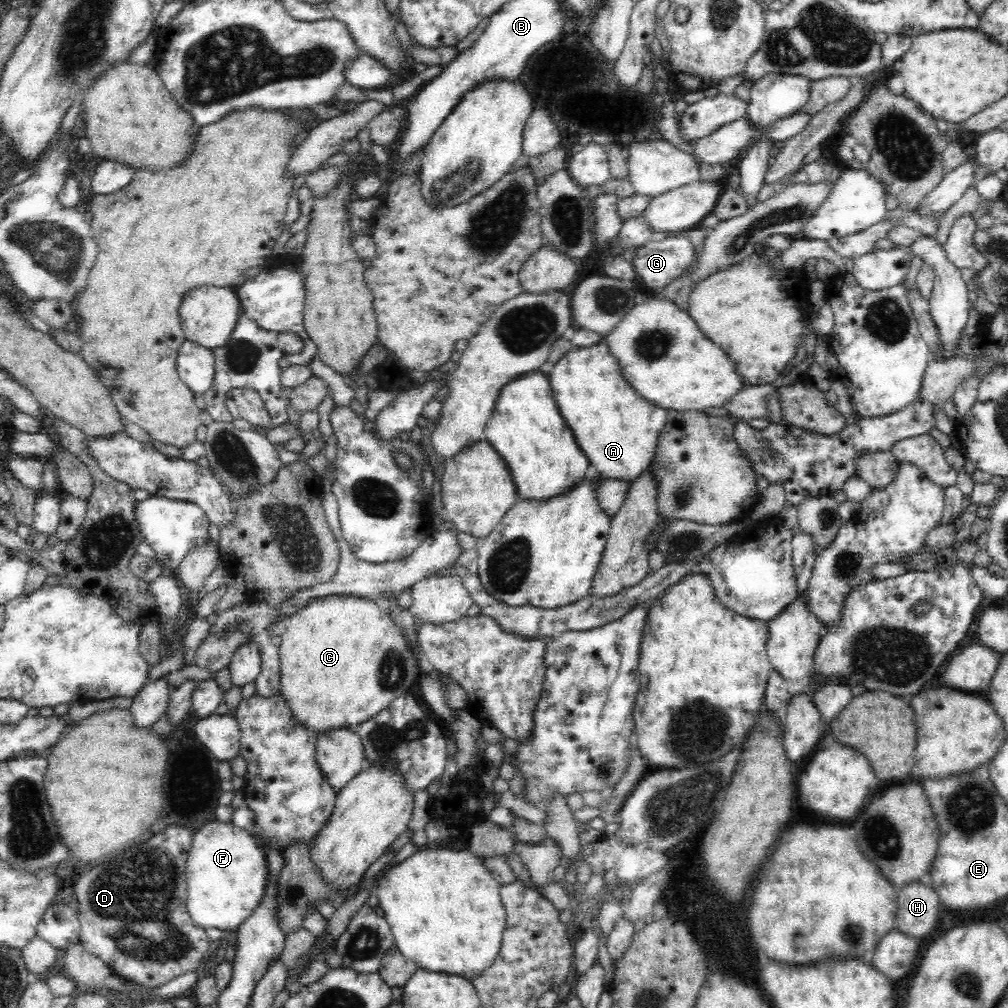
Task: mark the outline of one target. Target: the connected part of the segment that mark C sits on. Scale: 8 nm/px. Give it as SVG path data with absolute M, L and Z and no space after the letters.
M330 596L325 599L314 599L301 611L297 611L287 619L287 629L281 636L279 647L279 694L283 696L291 715L299 726L310 728L315 734L324 735L328 731L348 730L356 732L358 724L365 723L372 716L376 716L384 708L388 708L390 702L403 692L408 692L414 680L420 676L420 661L412 653L405 636L394 626L390 613L383 612L373 601L366 598L352 596Z

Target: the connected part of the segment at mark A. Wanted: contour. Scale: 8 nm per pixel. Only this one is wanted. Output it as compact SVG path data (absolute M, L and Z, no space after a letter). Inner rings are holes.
M605 339L590 348L570 349L547 379L558 412L589 460L591 472L604 479L631 482L650 467L668 410L648 402L625 381Z

